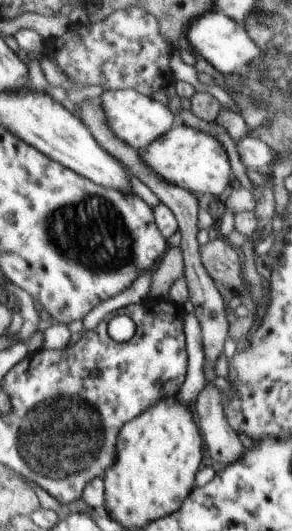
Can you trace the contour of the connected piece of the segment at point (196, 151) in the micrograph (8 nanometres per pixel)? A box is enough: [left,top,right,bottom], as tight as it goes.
[143,123,234,199]

